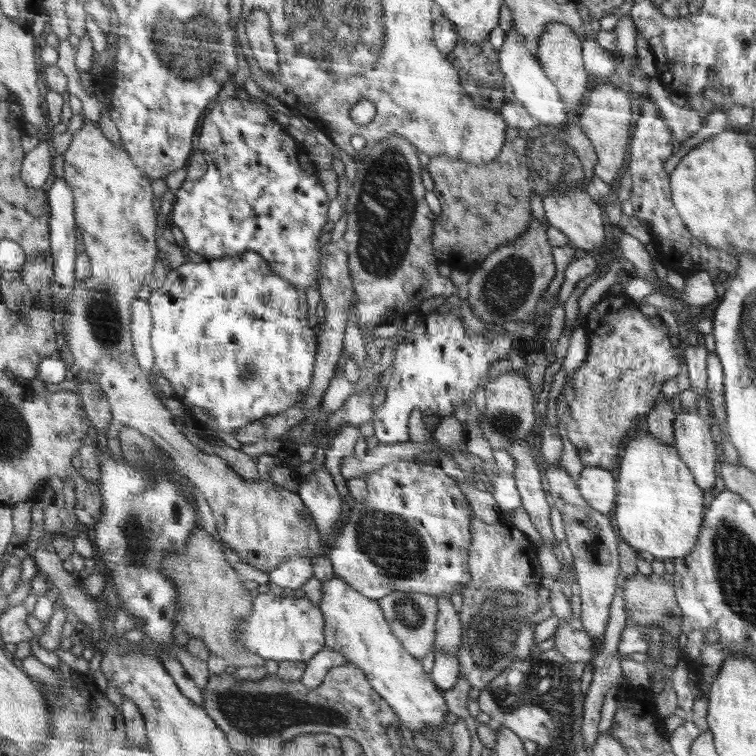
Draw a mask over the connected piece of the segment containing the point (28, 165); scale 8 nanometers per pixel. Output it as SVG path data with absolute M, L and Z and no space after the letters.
M41 140L39 145L32 149L23 162L22 178L30 188L44 188L52 176L52 167L55 169L56 156L52 156L51 142Z

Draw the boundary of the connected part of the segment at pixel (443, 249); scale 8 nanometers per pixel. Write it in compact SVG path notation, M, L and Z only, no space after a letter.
M508 127L507 142L499 156L484 166L474 166L464 160L450 158L448 156L431 157L425 167L434 181L434 194L438 197L442 211L436 215L435 233L432 242L435 243L435 254L441 264L450 264L461 271L463 276L473 273L492 252L500 248L500 245L514 241L520 237L530 222L530 192L532 192L532 180L530 180L530 168L527 166L527 132Z

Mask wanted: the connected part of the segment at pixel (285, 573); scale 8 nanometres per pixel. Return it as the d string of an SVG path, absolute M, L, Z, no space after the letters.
M290 557L278 569L268 573L269 581L280 588L296 590L313 577L311 557Z

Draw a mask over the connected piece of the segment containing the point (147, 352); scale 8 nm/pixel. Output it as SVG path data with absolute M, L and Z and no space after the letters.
M134 299L130 303L130 331L133 352L140 368L156 373L155 357L151 348L150 336L152 328L152 314L148 301Z

